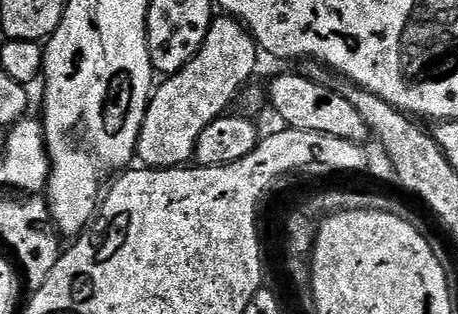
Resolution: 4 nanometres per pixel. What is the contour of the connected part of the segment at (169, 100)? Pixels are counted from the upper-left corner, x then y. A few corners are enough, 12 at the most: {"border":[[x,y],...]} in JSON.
{"border":[[215,17],[155,89],[137,161],[185,167],[258,70],[247,27]]}

